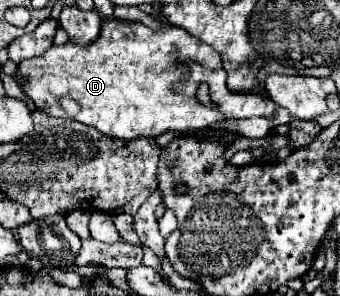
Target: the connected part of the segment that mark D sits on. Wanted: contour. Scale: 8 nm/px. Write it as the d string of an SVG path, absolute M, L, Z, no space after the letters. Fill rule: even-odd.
M105 19L103 21L103 27L101 27L101 39L97 43L91 43L89 47L77 47L75 43L69 43L69 41L65 45L53 45L53 47L49 47L49 51L45 51L45 55L39 55L37 59L27 59L25 63L21 63L19 65L19 75L23 75L23 77L29 79L23 85L23 93L33 99L33 103L37 105L37 109L45 111L51 117L69 117L69 119L81 121L83 125L95 127L97 131L101 131L107 137L123 139L123 141L131 141L131 139L137 139L137 137L151 137L151 139L155 139L155 137L159 137L165 131L175 131L175 133L181 133L181 135L191 135L191 133L199 133L199 131L205 131L207 129L207 135L209 135L211 133L211 125L215 125L215 123L229 121L229 119L247 119L247 117L273 119L275 117L275 109L277 109L277 103L273 103L269 97L255 95L255 93L235 93L235 91L229 91L227 89L227 83L225 83L225 71L221 67L221 57L217 55L217 51L209 49L209 45L201 43L197 37L189 35L185 29L173 27L173 25L163 25L161 31L153 31L153 29L145 27L143 23L129 23L129 21L119 21L119 19ZM201 83L207 83L209 85L209 95L211 95L211 103L213 103L211 107L201 105L199 99L197 99L197 89L199 89Z

